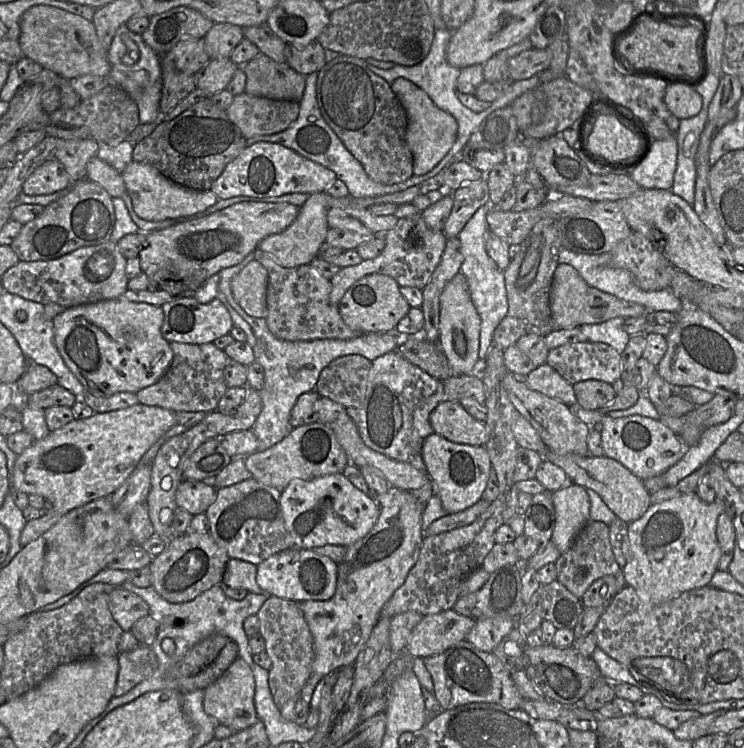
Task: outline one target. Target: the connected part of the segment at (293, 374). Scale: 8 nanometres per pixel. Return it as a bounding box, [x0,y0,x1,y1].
[219,253,402,451]

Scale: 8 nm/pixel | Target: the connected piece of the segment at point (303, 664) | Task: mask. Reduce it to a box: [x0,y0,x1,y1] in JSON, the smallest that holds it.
[257,595,313,708]

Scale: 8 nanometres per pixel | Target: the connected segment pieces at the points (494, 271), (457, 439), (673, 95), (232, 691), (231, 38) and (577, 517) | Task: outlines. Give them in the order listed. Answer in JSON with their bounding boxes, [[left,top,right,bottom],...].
[[458,206,508,375],[430,401,488,447],[664,85,702,119],[204,658,257,732],[204,23,244,58],[550,483,590,554]]

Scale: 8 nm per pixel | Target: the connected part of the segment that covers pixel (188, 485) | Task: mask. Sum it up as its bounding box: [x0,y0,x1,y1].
[175,479,216,516]

